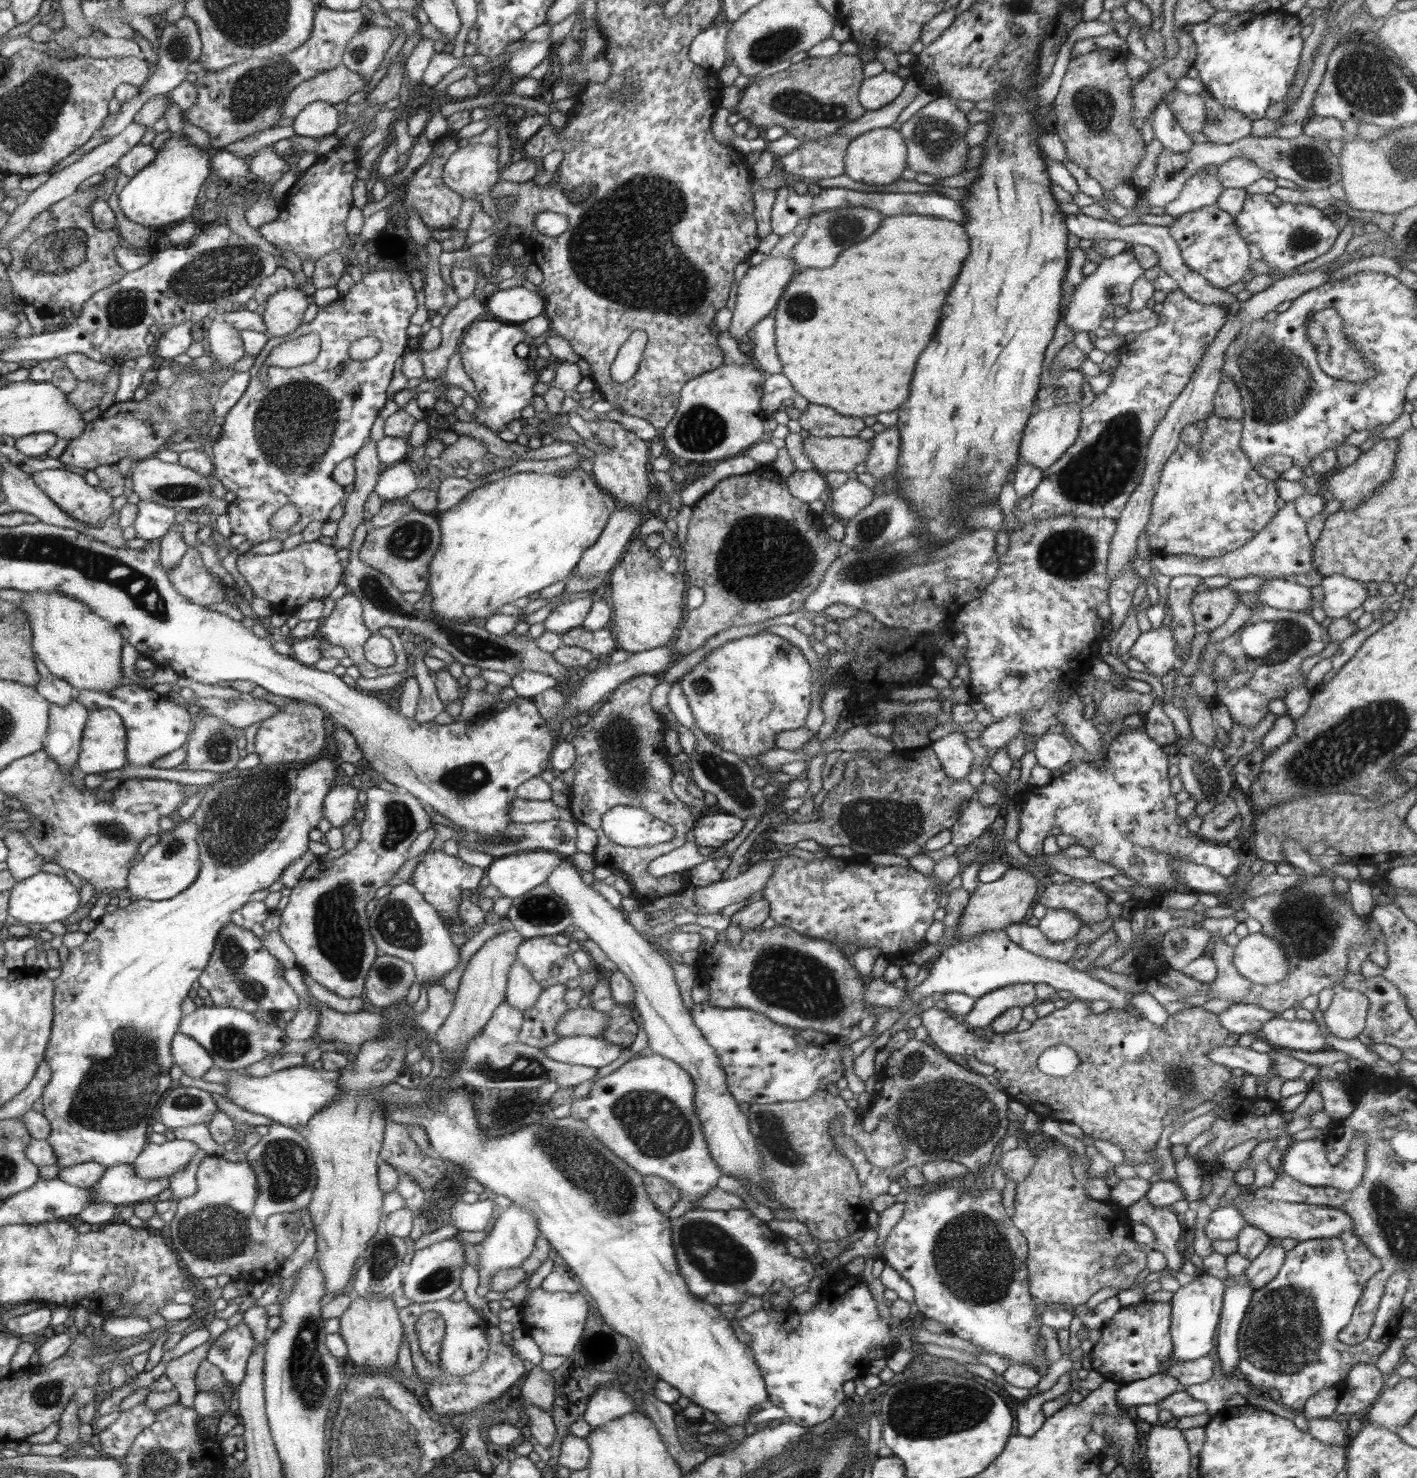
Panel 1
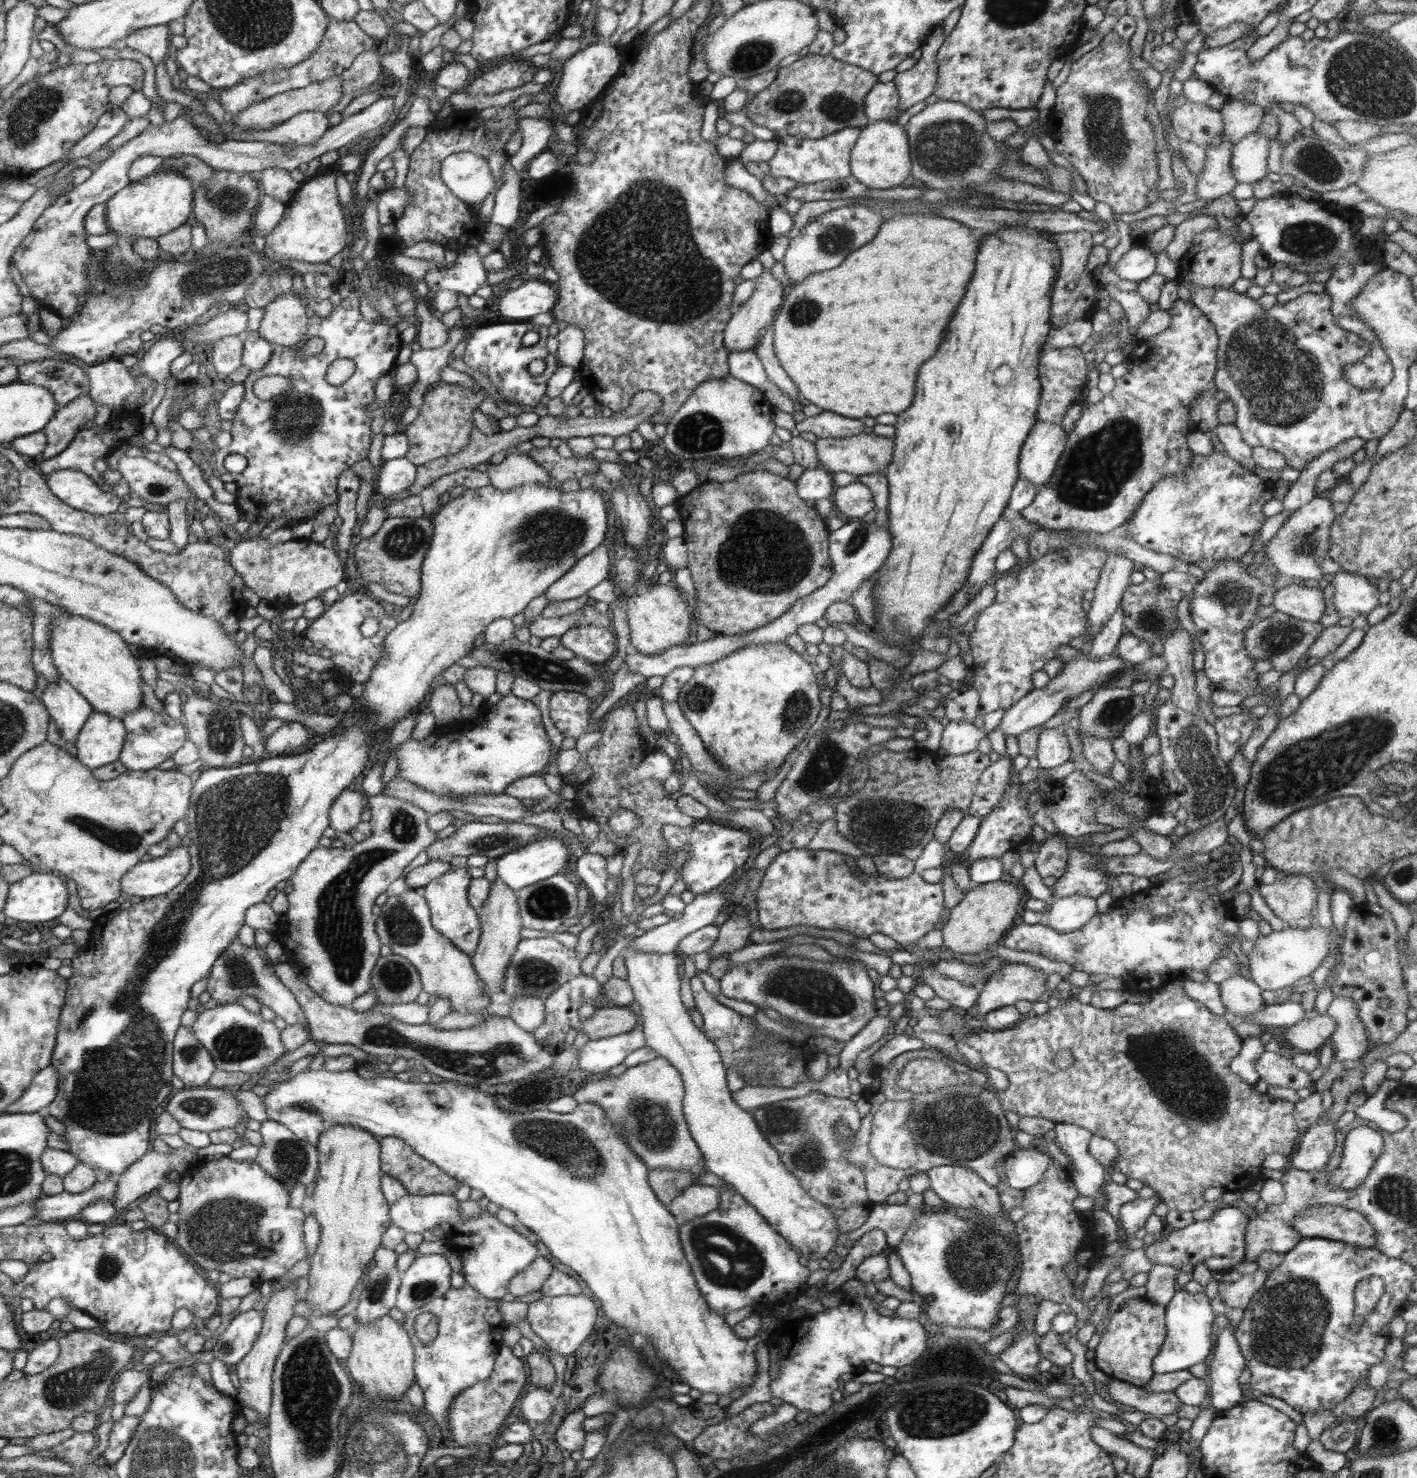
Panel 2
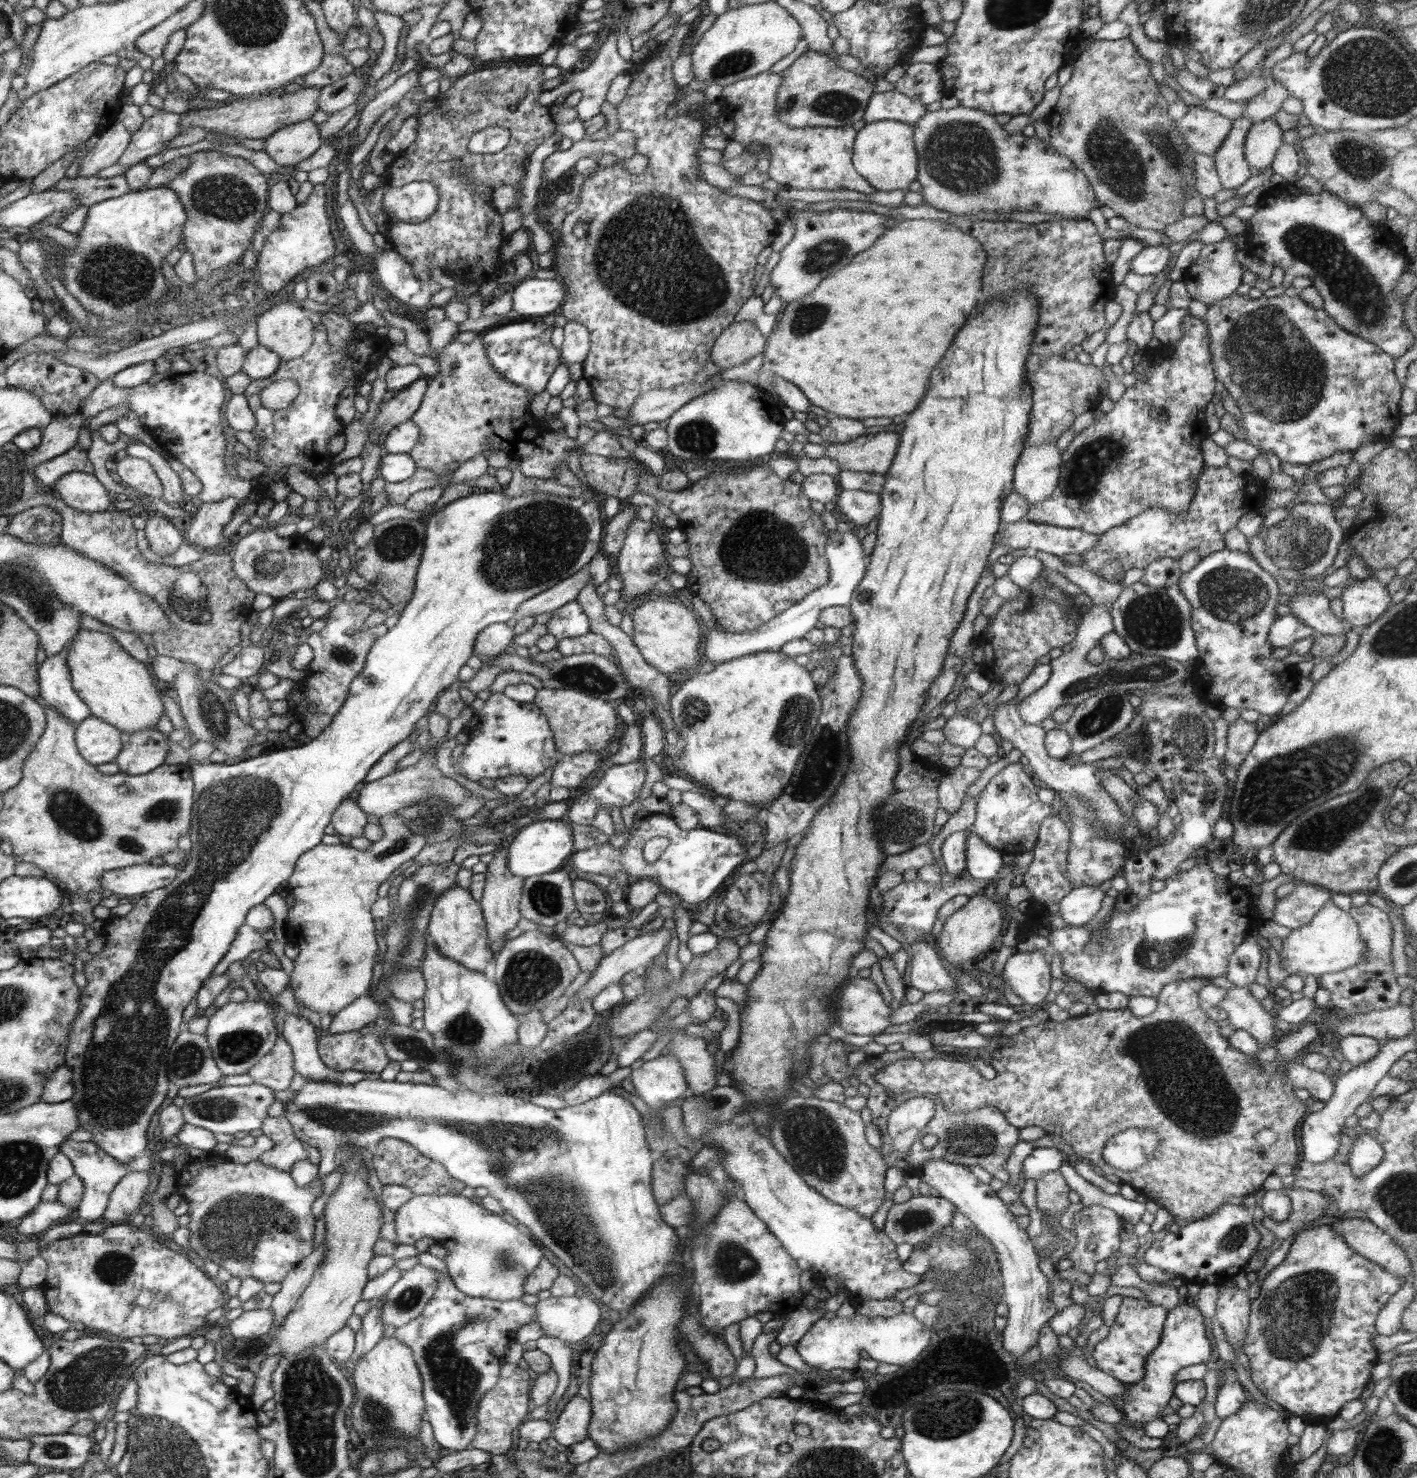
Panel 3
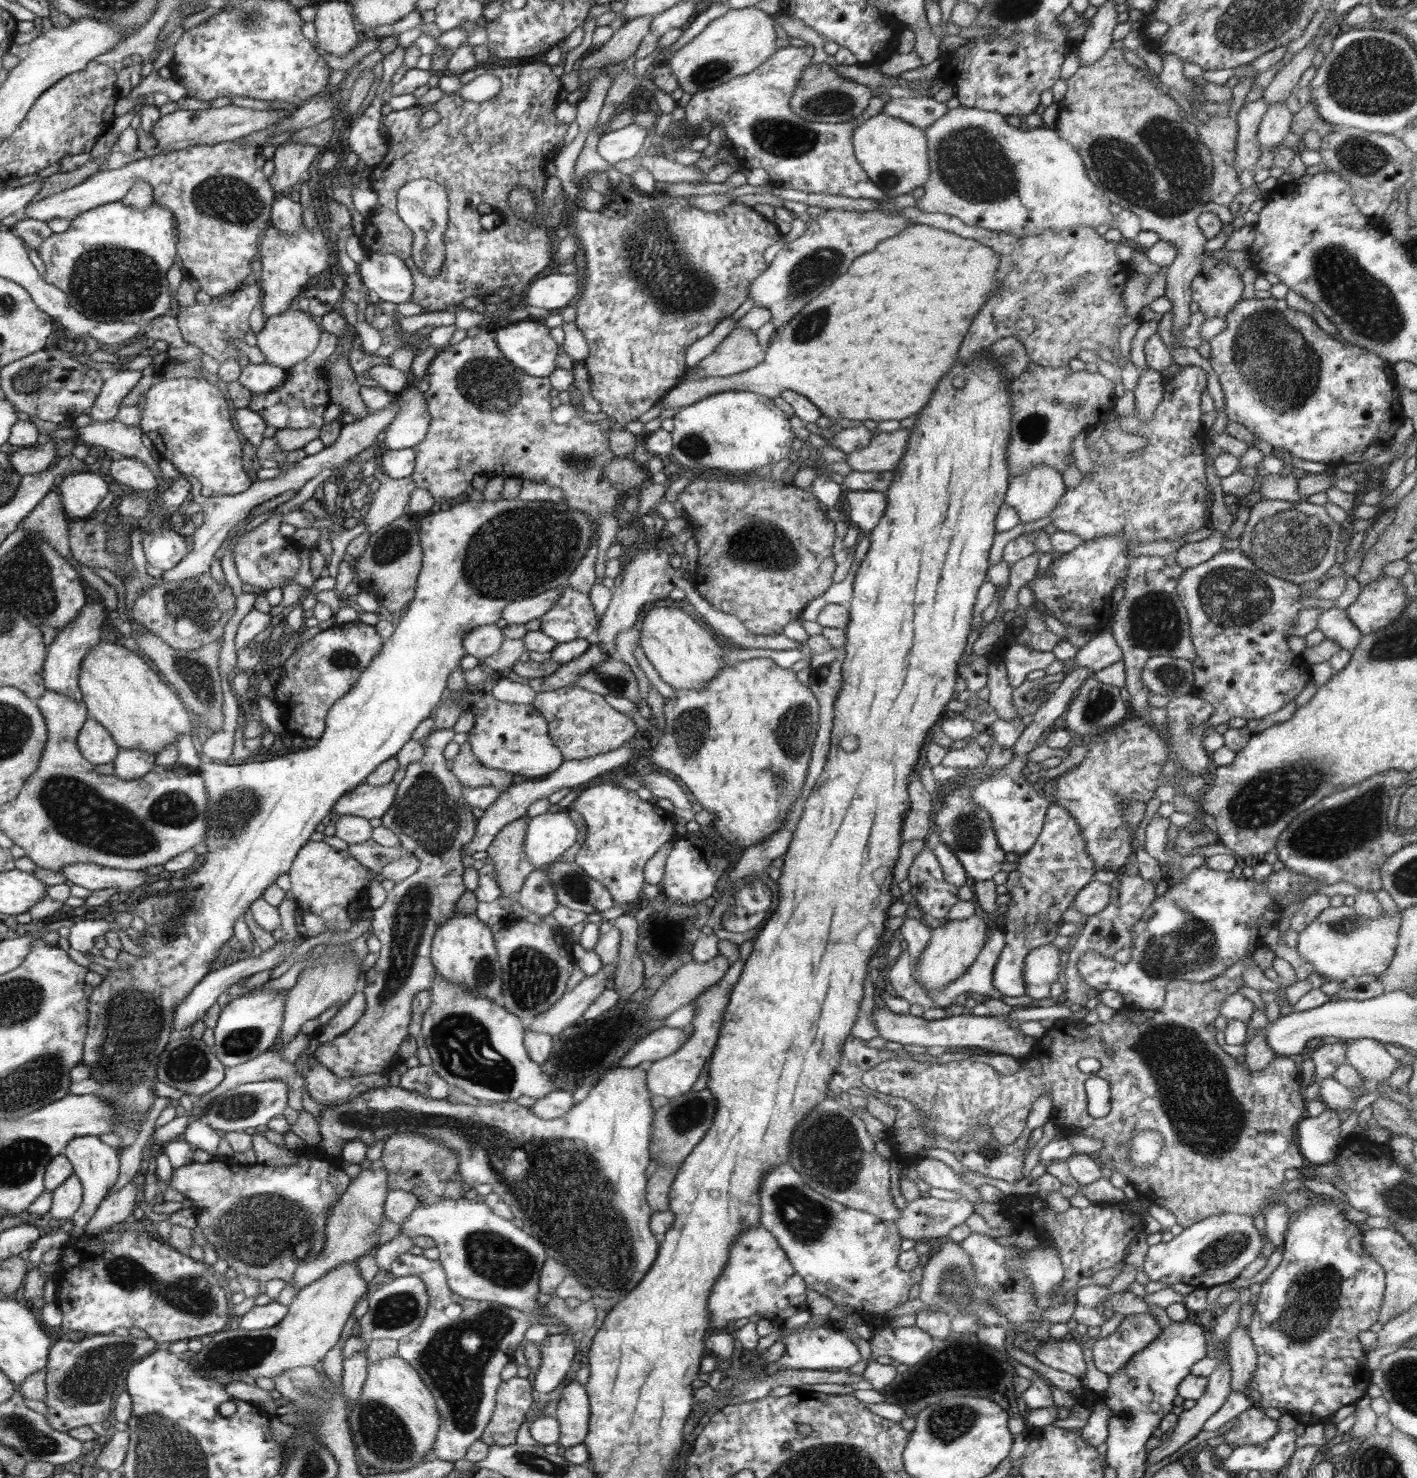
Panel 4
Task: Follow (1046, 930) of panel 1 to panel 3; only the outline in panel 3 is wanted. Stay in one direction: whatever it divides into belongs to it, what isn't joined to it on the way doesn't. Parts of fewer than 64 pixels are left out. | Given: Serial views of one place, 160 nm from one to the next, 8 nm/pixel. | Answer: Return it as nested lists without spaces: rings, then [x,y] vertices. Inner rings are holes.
[[[1100,886],[1075,887],[1058,902],[1058,914],[1070,926],[1082,926],[1098,914],[1104,896]]]

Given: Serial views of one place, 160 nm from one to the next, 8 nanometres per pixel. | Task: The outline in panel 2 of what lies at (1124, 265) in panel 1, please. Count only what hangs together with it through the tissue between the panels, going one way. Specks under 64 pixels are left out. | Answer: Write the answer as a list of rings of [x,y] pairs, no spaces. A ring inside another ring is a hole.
[[[1136,246],[1120,258],[1112,272],[1122,280],[1139,283],[1156,273],[1156,258],[1148,248]]]

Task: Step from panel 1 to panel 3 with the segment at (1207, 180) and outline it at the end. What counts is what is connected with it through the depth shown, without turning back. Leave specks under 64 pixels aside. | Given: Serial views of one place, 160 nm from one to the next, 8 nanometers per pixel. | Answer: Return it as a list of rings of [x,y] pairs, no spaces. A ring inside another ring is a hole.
[[[1246,117],[1233,121],[1231,131],[1213,156],[1223,188],[1238,189],[1253,176],[1245,155],[1246,135],[1252,126],[1253,120]]]

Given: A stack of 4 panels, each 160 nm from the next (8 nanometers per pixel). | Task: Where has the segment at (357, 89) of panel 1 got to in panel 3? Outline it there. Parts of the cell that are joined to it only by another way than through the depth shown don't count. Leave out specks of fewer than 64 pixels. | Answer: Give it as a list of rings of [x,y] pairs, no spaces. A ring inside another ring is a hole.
[[[304,87],[294,93],[288,94],[264,94],[251,97],[241,97],[232,103],[226,103],[220,107],[203,108],[199,110],[188,110],[179,114],[179,128],[182,131],[200,126],[210,134],[218,132],[234,138],[268,138],[281,128],[290,124],[296,124],[312,118],[319,110],[318,97],[320,89]]]

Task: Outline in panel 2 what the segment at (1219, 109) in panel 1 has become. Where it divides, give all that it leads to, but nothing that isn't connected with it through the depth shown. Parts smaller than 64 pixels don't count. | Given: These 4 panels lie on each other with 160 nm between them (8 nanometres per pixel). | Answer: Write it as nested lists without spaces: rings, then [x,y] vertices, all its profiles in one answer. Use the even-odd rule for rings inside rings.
[[[1241,99],[1227,101],[1220,112],[1224,121],[1222,136],[1228,137],[1233,143],[1237,143],[1244,135],[1258,131],[1267,113],[1262,107]]]

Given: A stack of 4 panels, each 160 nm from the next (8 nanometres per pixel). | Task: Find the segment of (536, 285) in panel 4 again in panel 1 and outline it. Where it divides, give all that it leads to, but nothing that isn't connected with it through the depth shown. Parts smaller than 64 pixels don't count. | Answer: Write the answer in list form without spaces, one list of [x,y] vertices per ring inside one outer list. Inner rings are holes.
[[[522,286],[498,290],[485,297],[488,310],[497,321],[521,325],[545,313],[545,300],[537,292],[530,292]]]

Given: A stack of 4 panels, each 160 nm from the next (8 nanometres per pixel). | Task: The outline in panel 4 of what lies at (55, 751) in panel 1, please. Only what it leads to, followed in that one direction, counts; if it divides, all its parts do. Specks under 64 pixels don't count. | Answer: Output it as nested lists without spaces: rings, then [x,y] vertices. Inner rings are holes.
[[[93,592],[89,605],[81,610],[80,617],[58,630],[53,642],[50,644],[49,653],[45,656],[44,677],[45,686],[57,693],[65,694],[78,702],[83,701],[80,689],[80,672],[84,664],[85,656],[104,639],[102,638],[102,624],[106,618],[106,610],[102,604],[102,598]]]

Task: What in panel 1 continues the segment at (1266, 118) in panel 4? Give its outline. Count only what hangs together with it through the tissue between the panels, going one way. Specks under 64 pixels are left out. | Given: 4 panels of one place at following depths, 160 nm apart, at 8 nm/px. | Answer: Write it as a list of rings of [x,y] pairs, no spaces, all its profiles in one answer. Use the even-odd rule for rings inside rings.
[[[1244,157],[1228,159],[1217,168],[1217,176],[1225,188],[1248,188],[1265,175],[1265,171],[1253,160]]]

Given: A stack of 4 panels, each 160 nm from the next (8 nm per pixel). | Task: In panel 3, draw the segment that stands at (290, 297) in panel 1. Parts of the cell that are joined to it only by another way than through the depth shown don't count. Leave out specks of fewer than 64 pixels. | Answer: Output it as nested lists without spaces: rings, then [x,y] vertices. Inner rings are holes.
[[[282,300],[265,313],[256,317],[258,342],[268,350],[275,352],[281,360],[300,358],[308,352],[314,340],[314,324],[308,320],[308,310],[289,300]]]

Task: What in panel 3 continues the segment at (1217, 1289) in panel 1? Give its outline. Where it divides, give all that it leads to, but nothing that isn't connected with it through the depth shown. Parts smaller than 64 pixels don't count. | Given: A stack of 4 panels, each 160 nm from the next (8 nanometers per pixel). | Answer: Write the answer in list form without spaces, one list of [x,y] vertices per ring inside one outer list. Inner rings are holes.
[[[1182,1299],[1174,1309],[1168,1310],[1158,1348],[1146,1358],[1144,1376],[1138,1382],[1129,1383],[1123,1397],[1110,1398],[1110,1402],[1124,1415],[1120,1424],[1143,1428],[1147,1422],[1160,1418],[1160,1412],[1175,1395],[1176,1373],[1183,1368],[1208,1362],[1211,1354],[1212,1344],[1206,1336],[1203,1314],[1193,1302],[1190,1306],[1190,1302],[1185,1303]]]

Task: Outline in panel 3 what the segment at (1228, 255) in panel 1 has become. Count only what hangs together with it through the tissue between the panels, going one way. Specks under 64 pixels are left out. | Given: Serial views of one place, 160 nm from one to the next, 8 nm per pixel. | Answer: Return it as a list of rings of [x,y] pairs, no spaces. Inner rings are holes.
[[[1228,236],[1220,242],[1202,246],[1197,261],[1184,270],[1184,279],[1182,279],[1192,299],[1210,307],[1213,302],[1229,298],[1236,293],[1236,289],[1242,283],[1243,274],[1241,264],[1235,258],[1238,251],[1238,246]]]

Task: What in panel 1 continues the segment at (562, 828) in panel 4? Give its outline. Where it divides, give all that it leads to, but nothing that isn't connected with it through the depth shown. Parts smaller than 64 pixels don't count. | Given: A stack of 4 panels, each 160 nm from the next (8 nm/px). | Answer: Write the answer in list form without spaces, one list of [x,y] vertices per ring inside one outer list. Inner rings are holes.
[[[528,851],[523,853],[509,854],[495,858],[494,862],[486,869],[485,876],[489,878],[490,885],[496,886],[504,896],[518,898],[525,892],[547,883],[550,874],[557,869],[564,858],[554,851]]]

